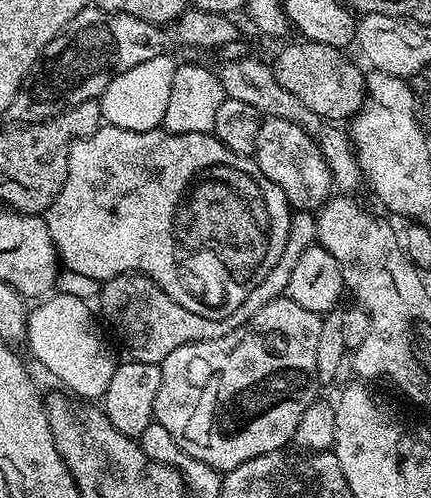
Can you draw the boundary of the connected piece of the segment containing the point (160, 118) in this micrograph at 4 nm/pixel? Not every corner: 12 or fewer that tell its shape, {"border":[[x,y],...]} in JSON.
{"border":[[162,53],[119,73],[102,120],[128,131],[165,122],[178,64]]}

